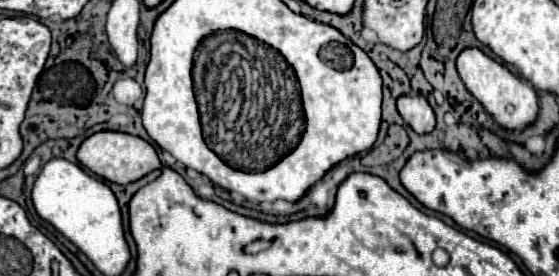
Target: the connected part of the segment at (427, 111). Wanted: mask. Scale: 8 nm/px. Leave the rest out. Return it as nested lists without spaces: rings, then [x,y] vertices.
[[[402,95],[396,101],[402,119],[416,133],[432,133],[436,127],[436,115],[426,97],[422,95]]]

